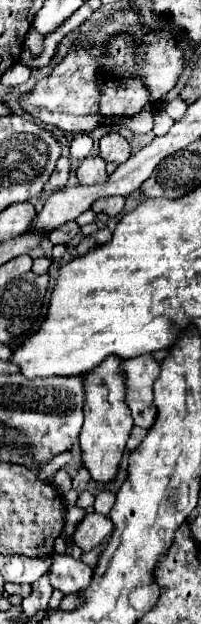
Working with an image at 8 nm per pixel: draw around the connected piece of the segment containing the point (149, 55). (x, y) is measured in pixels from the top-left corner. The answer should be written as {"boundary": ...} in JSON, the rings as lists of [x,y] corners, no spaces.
{"boundary":[[[156,29],[156,33],[150,31],[148,37],[144,37],[144,41],[138,41],[138,43],[132,43],[132,39],[126,35],[118,35],[108,45],[98,47],[98,49],[92,47],[92,49],[70,51],[66,55],[66,59],[62,63],[58,63],[44,79],[40,79],[30,93],[22,95],[18,99],[18,103],[26,113],[40,119],[42,123],[54,125],[72,135],[90,133],[92,129],[98,127],[100,121],[104,121],[104,117],[98,115],[98,101],[100,101],[100,89],[96,85],[98,73],[114,71],[118,77],[140,73],[146,77],[146,85],[150,91],[150,103],[146,105],[146,109],[140,115],[116,117],[112,121],[120,127],[132,129],[134,133],[150,133],[152,125],[154,125],[152,123],[152,103],[160,101],[170,89],[174,89],[174,85],[178,83],[178,79],[182,75],[182,67],[184,67],[182,51],[178,49],[176,39],[168,31],[164,31],[164,29]]]}

